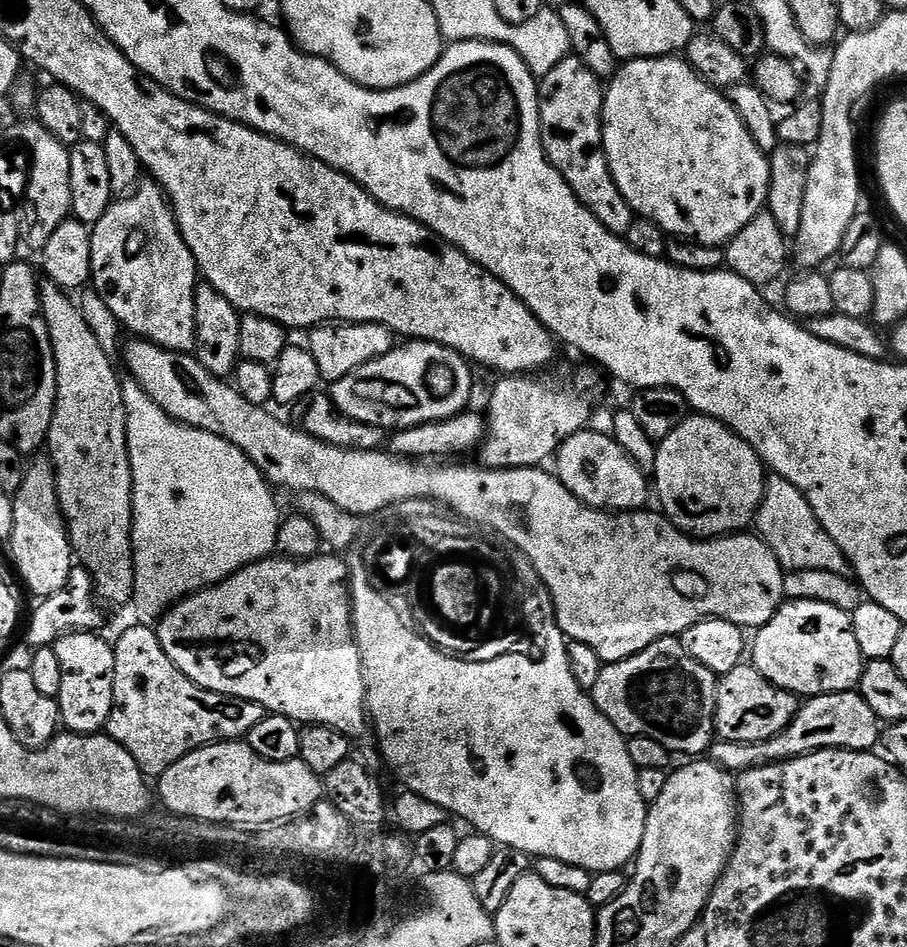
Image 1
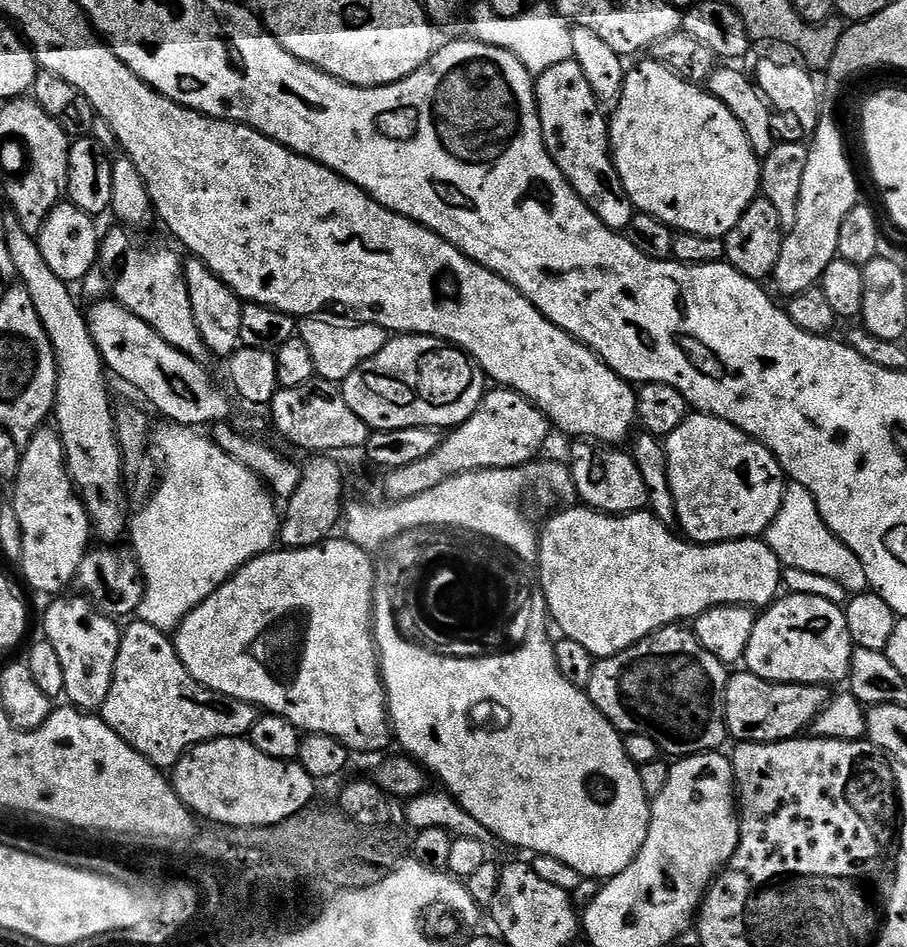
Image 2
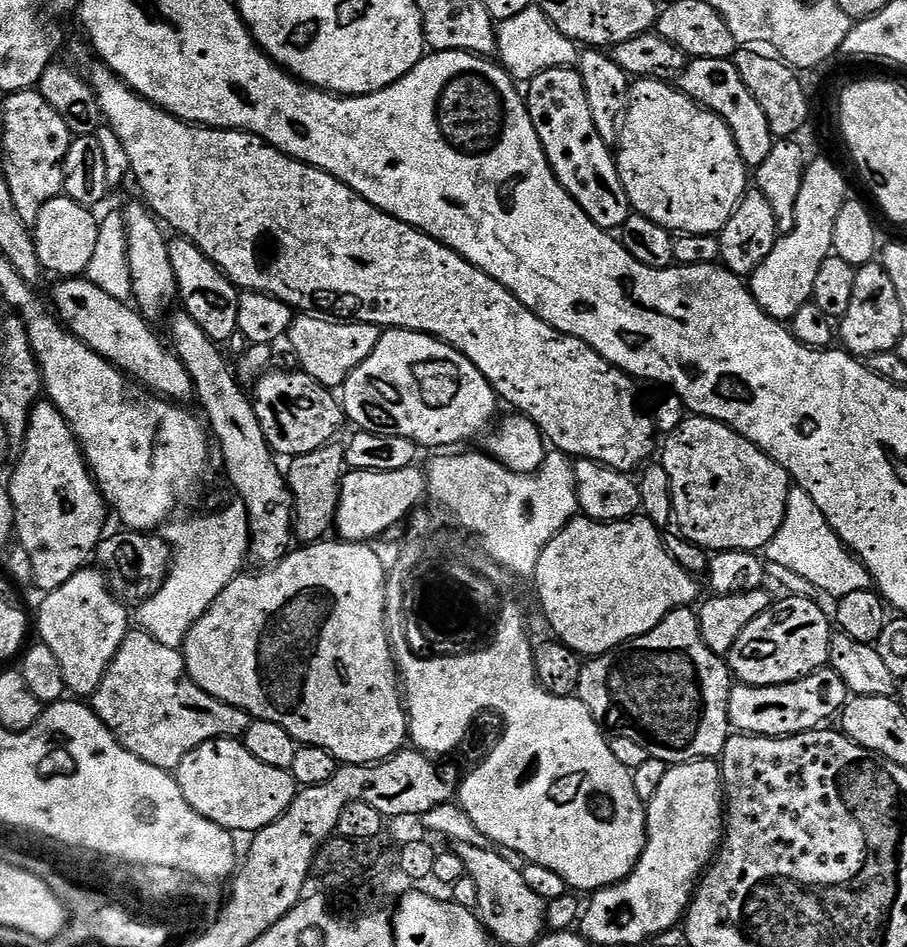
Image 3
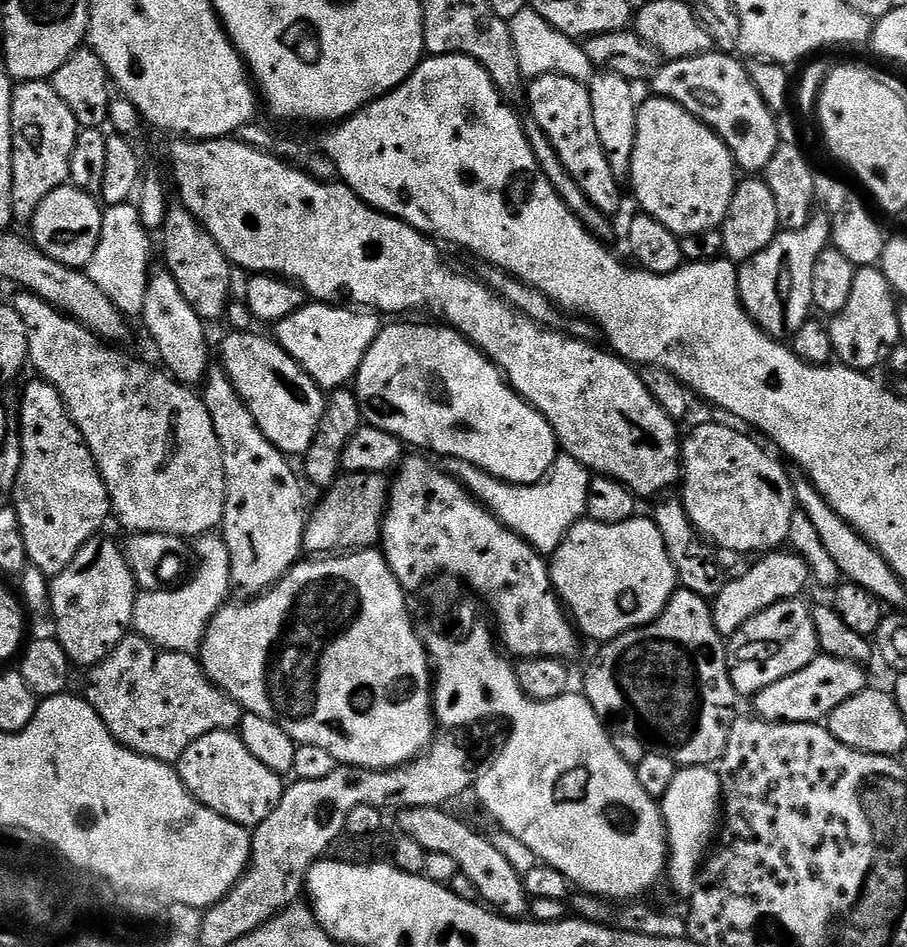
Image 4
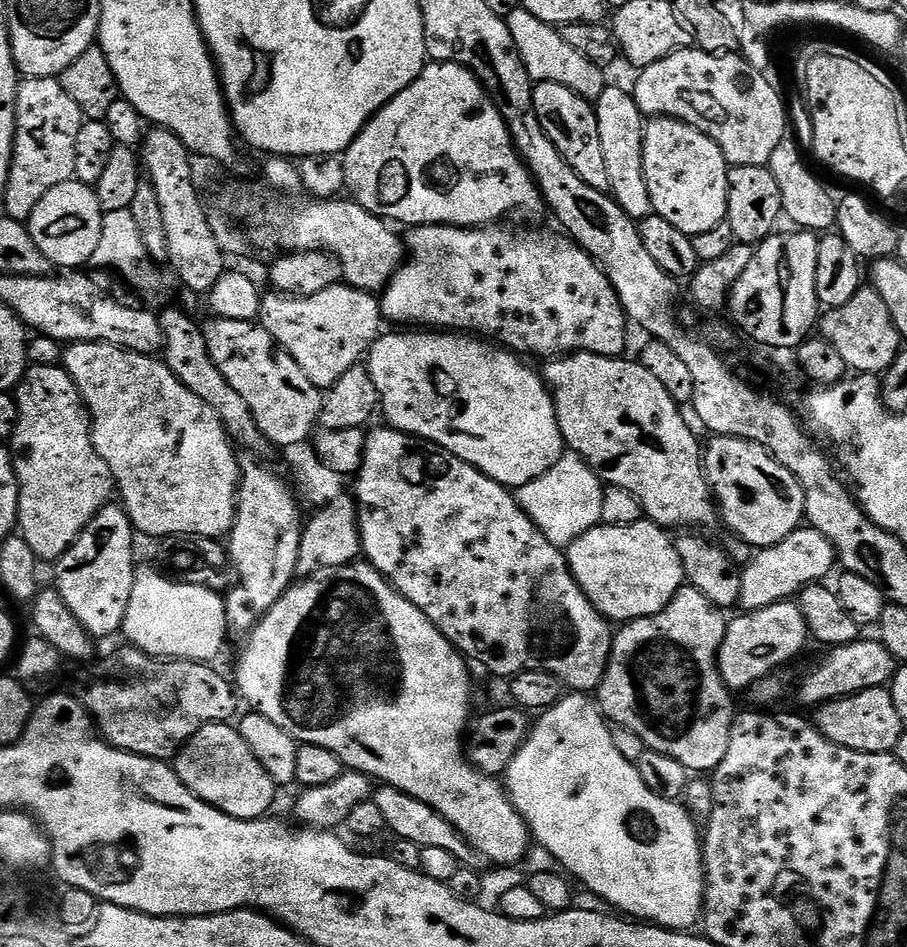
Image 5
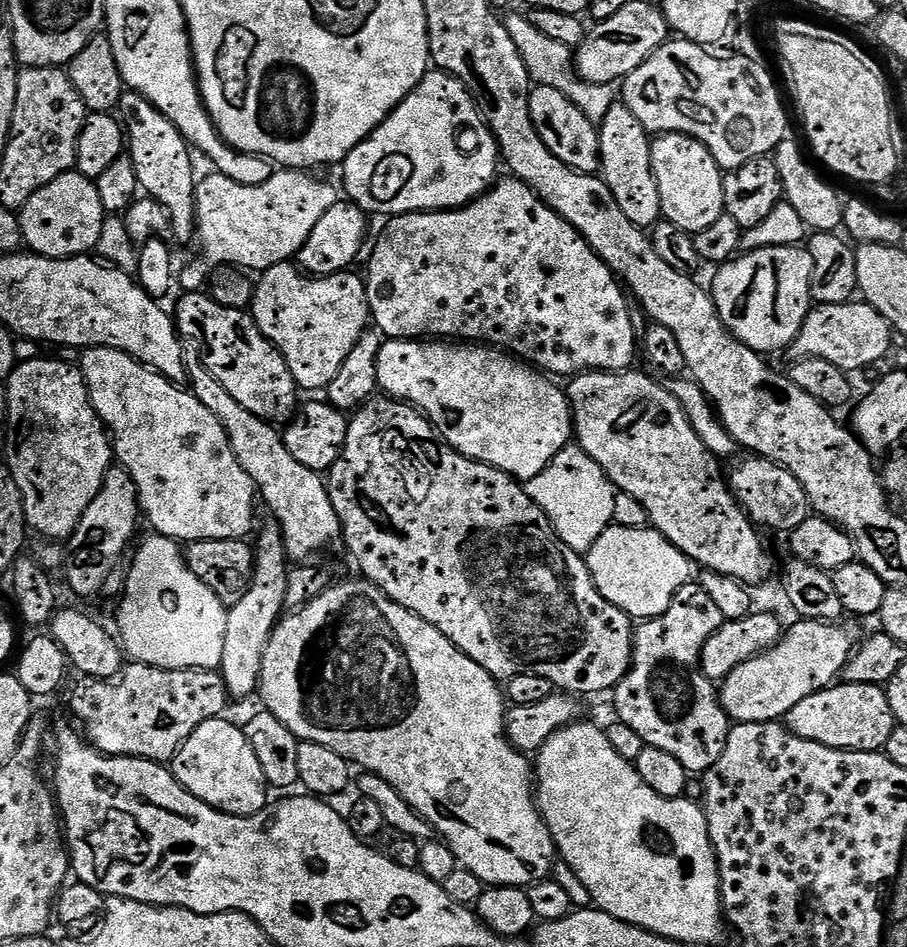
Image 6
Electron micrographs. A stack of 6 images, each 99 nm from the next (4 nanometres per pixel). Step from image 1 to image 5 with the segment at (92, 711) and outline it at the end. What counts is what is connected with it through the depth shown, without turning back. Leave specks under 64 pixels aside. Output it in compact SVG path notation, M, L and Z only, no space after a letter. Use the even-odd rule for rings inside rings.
M109 502L94 514L70 550L55 561L54 587L62 594L66 606L70 606L74 618L82 622L93 638L112 636L123 629L138 571L135 538L132 519L127 512L119 503Z

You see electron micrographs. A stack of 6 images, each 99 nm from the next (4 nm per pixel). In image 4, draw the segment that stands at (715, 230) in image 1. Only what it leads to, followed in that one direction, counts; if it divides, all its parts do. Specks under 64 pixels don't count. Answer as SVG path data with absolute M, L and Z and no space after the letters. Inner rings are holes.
M653 95L651 99L645 104L643 101L636 110L638 126L634 138L630 185L640 203L639 211L662 222L662 226L679 237L698 234L698 230L720 228L730 210L730 202L738 183L738 165L732 151L713 128L707 128L697 116L678 106L678 102L658 95Z

